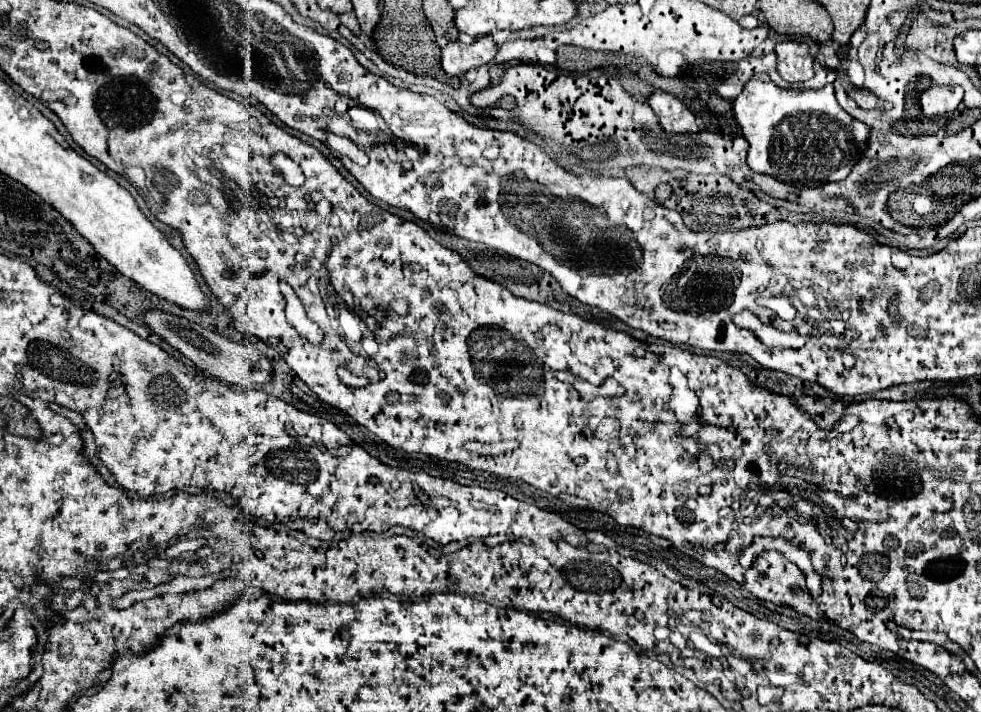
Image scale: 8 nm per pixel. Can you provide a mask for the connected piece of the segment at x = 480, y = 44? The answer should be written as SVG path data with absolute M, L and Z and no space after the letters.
M491 36L475 38L473 44L463 44L461 40L449 42L443 48L441 66L447 76L463 76L467 70L489 64L497 54L497 44Z

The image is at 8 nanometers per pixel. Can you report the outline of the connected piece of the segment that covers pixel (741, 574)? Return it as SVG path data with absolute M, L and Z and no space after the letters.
M725 550L715 554L713 560L705 560L705 566L709 566L709 564L713 564L715 570L723 572L726 576L733 576L733 580L737 580L738 583L745 584L745 570L749 570L749 568L742 568L737 556L730 556Z

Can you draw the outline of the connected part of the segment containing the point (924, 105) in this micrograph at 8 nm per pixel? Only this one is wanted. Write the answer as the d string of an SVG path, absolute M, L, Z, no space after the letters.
M929 86L919 102L921 102L921 112L925 116L941 116L941 114L949 114L955 112L957 106L963 100L963 88L961 86Z

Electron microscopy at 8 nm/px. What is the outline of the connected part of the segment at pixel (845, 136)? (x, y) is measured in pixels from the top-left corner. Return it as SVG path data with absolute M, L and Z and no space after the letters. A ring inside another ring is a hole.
M767 74L753 76L745 92L733 100L735 120L749 142L747 166L753 172L769 174L797 188L815 188L825 182L843 180L867 146L869 126L855 120L845 110L839 112L835 108L829 112L833 98L831 84L819 90L783 90L775 86ZM843 166L849 166L849 172L845 172Z

